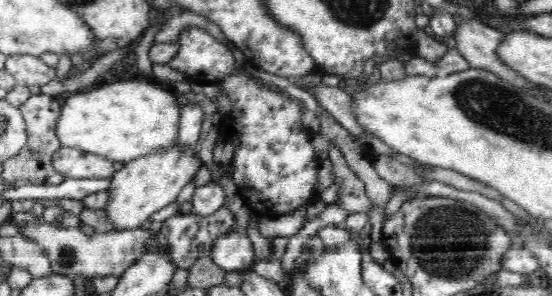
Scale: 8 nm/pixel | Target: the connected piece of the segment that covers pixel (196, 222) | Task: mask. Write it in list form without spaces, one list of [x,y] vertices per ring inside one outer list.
[[[223,206],[223,208],[219,208],[219,210],[211,216],[198,216],[195,212],[183,214],[183,212],[180,211],[162,223],[159,234],[161,234],[161,238],[163,238],[163,242],[166,244],[173,264],[175,264],[177,268],[187,269],[193,266],[195,260],[199,260],[199,258],[205,256],[209,257],[213,246],[215,246],[217,236],[235,234],[235,232],[237,232],[235,226],[235,214],[233,214],[229,208]]]

